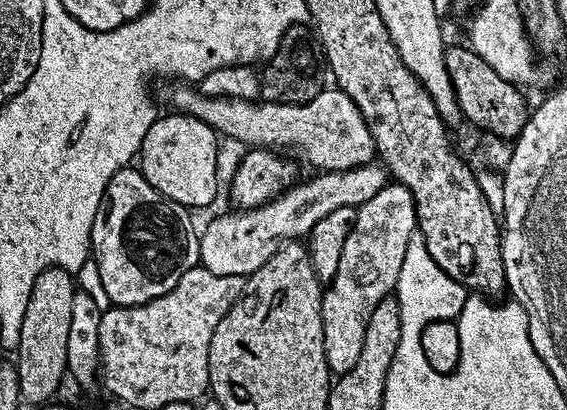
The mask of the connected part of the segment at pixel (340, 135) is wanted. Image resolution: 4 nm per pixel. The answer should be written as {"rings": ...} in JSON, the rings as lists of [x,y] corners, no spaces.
{"rings":[[[179,82],[167,92],[167,100],[172,104],[176,113],[184,116],[192,116],[213,129],[220,137],[228,136],[231,140],[240,140],[251,148],[265,148],[268,150],[287,150],[283,148],[295,147],[303,152],[303,156],[315,167],[315,170],[325,172],[340,172],[350,168],[360,168],[362,164],[372,163],[376,159],[375,142],[371,139],[371,131],[357,106],[349,98],[349,94],[342,92],[337,86],[324,87],[308,104],[281,104],[278,102],[256,102],[236,98],[230,100],[227,96],[206,96],[198,92],[198,87],[187,82]]]}

